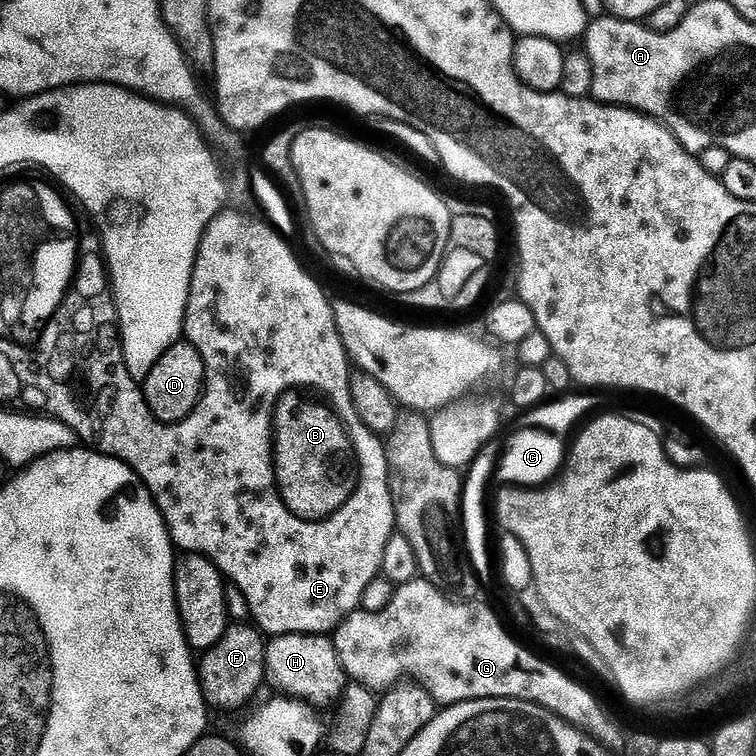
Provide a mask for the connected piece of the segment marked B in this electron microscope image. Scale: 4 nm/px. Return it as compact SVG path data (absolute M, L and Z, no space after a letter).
M293 390L280 397L276 402L274 409L274 467L276 469L276 487L280 490L280 497L283 498L285 506L287 506L294 515L303 520L326 520L329 516L333 516L338 510L342 510L342 506L346 506L346 502L352 497L353 485L351 483L344 484L344 480L340 476L336 476L340 472L340 467L344 464L344 455L353 451L352 441L350 439L349 429L343 420L327 403L315 404L312 400L307 400L304 396L299 396L299 391Z

